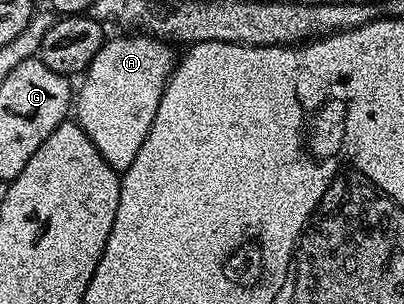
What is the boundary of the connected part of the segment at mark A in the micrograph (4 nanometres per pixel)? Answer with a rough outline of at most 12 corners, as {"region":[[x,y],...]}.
{"region":[[155,35],[104,40],[74,120],[129,168],[177,64]]}

